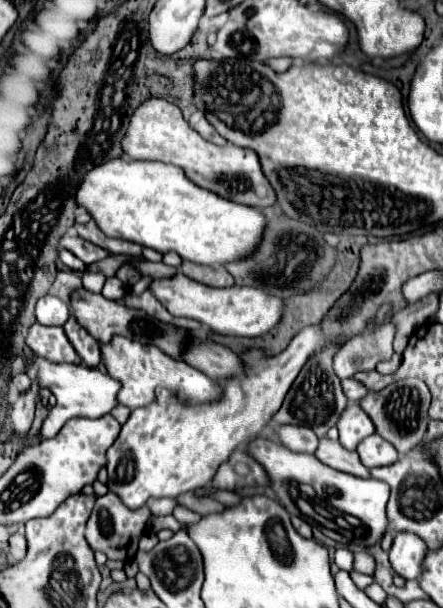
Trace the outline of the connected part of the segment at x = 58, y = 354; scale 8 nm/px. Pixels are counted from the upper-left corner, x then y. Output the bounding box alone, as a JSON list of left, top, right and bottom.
[25,323,81,363]

